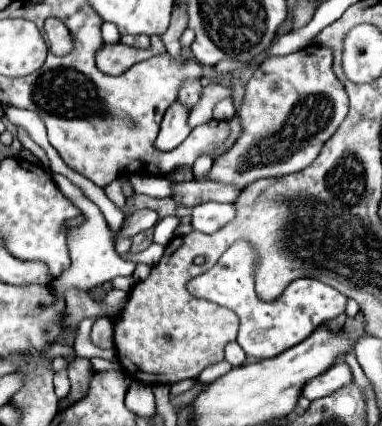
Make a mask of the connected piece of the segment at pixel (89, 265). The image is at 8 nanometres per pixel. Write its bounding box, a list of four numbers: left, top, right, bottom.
[48,174,136,300]

